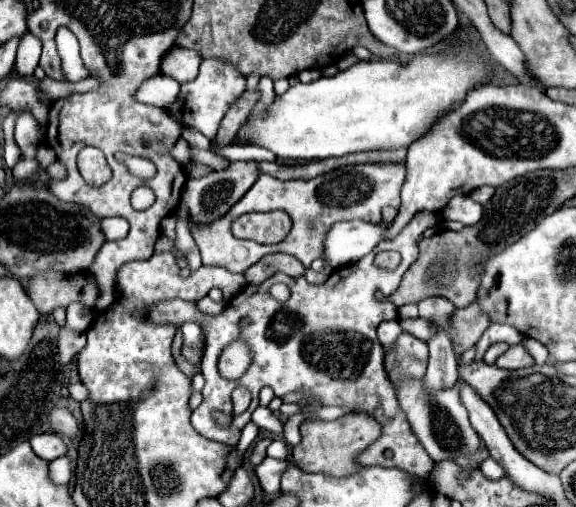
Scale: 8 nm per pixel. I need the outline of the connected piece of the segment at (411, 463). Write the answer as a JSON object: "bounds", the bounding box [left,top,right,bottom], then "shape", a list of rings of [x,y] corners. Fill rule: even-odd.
{"bounds":[146,211,440,479],"shape":[[[422,211],[414,215],[414,219],[402,229],[402,233],[392,239],[392,243],[398,243],[398,253],[402,255],[400,265],[392,271],[374,265],[374,257],[378,253],[374,251],[356,263],[336,269],[324,285],[310,285],[304,277],[294,279],[284,273],[276,273],[270,279],[266,279],[262,285],[254,287],[254,293],[250,289],[242,289],[226,305],[226,309],[214,317],[202,313],[194,301],[172,299],[172,301],[154,303],[146,315],[152,323],[168,323],[180,327],[186,321],[194,321],[196,325],[200,325],[206,337],[204,357],[202,357],[202,375],[206,379],[206,385],[202,389],[204,401],[196,409],[196,413],[192,413],[194,429],[212,441],[236,445],[244,425],[250,421],[252,411],[258,407],[258,393],[262,387],[272,387],[272,391],[278,397],[296,391],[308,391],[318,399],[320,407],[328,407],[328,405],[346,407],[354,413],[368,413],[378,423],[382,423],[380,439],[368,445],[364,453],[356,457],[356,463],[396,467],[420,479],[428,479],[428,475],[434,469],[434,461],[428,457],[420,441],[412,435],[410,425],[398,407],[394,387],[384,369],[384,349],[376,337],[376,327],[382,321],[398,319],[398,307],[392,305],[392,301],[378,303],[374,299],[374,293],[382,291],[386,297],[390,297],[398,289],[402,275],[418,259],[418,239],[426,229],[436,227],[438,223],[440,217],[436,213]],[[280,281],[286,283],[292,291],[286,303],[278,303],[276,299],[272,299],[268,291],[274,283]],[[242,317],[250,317],[252,321],[244,331],[240,329]],[[330,333],[358,333],[358,335],[330,335]],[[240,335],[250,347],[252,361],[242,379],[228,381],[218,373],[218,357],[224,351],[224,347],[234,339],[238,339]],[[238,385],[248,387],[252,393],[252,405],[242,415],[232,413],[232,399],[230,399],[234,387]],[[212,409],[220,409],[232,415],[230,429],[214,429],[212,415],[210,415]]]}

